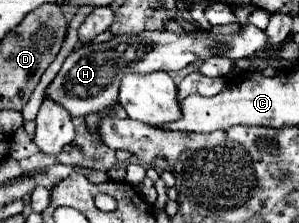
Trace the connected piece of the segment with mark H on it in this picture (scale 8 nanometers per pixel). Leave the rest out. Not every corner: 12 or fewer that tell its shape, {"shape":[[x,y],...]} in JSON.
{"shape":[[142,31],[82,45],[46,99],[72,117],[110,117],[126,73],[178,71],[196,59],[252,57],[240,35]]}

